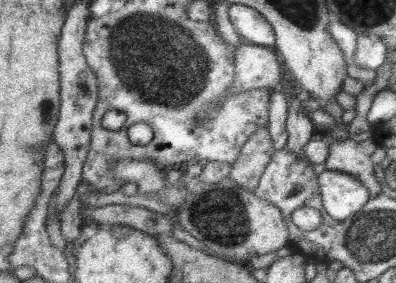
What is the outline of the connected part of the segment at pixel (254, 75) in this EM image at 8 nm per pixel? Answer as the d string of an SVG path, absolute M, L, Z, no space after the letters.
M244 42L234 50L234 72L225 90L227 96L254 89L279 88L282 63L274 48Z

